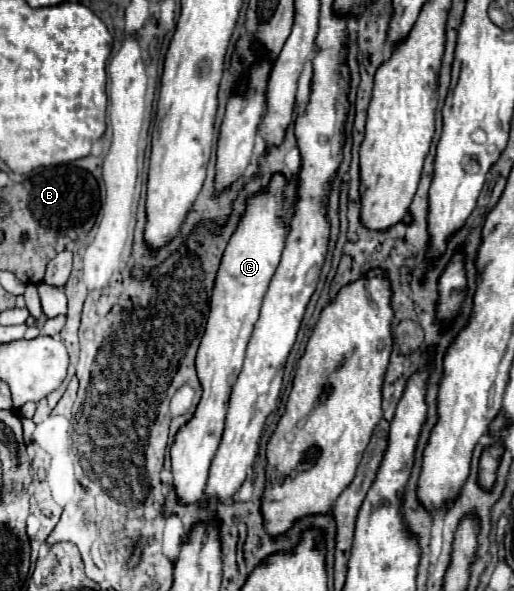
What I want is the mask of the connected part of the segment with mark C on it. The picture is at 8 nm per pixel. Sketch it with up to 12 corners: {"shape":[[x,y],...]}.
{"shape":[[285,175],[247,197],[197,353],[203,397],[171,447],[205,495],[231,387],[287,237]]}

